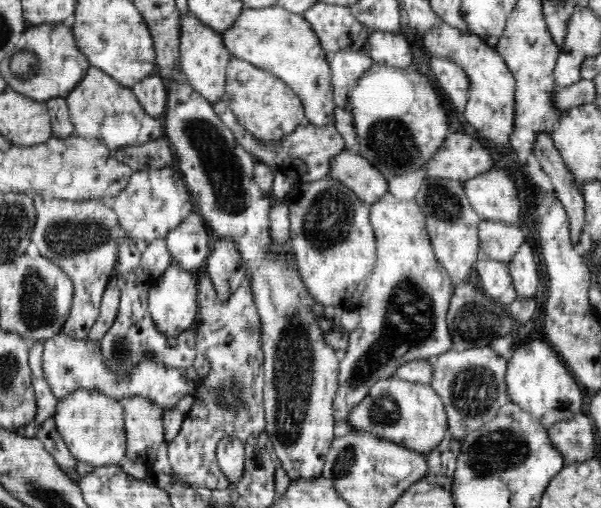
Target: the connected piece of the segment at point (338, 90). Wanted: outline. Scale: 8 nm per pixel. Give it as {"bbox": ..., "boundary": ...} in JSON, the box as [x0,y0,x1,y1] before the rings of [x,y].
{"bbox":[327,48,374,108],"boundary":[[[362,48],[341,49],[330,54],[330,56],[327,57],[327,60],[330,71],[330,86],[333,87],[332,92],[334,95],[334,102],[337,106],[346,108],[349,90],[357,83],[358,77],[363,75],[363,73],[373,65],[374,61]]]}

